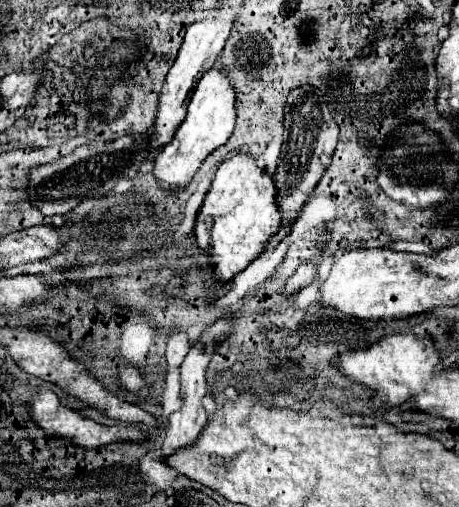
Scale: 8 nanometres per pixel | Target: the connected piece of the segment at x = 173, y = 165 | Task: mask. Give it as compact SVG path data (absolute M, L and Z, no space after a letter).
M218 60L210 70L204 72L204 76L198 82L198 86L192 94L192 100L188 104L188 116L178 126L172 142L166 144L162 154L156 158L154 174L156 174L160 186L164 190L172 190L172 192L182 190L192 180L192 176L196 174L202 160L212 150L226 144L226 140L230 138L230 134L234 130L234 122L236 122L234 98L236 98L234 84L232 84L226 68Z

